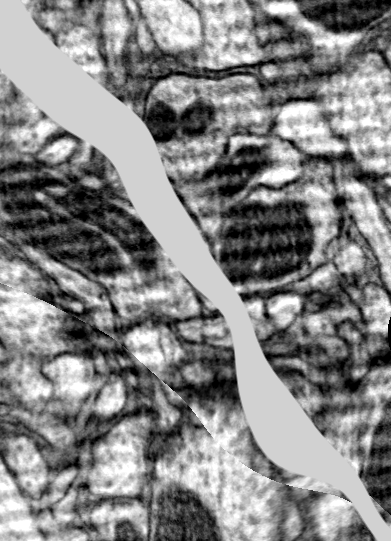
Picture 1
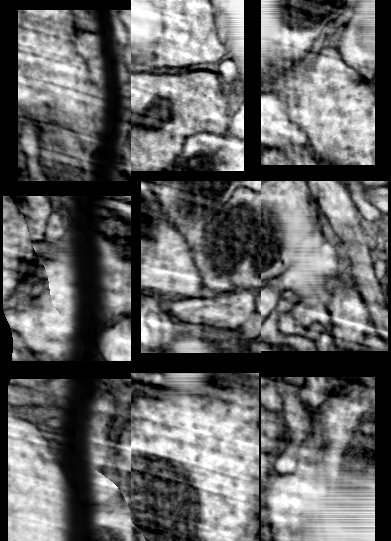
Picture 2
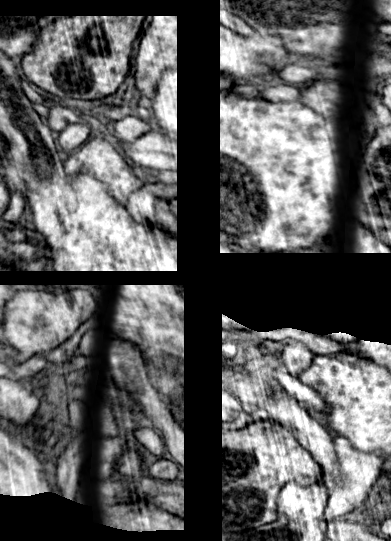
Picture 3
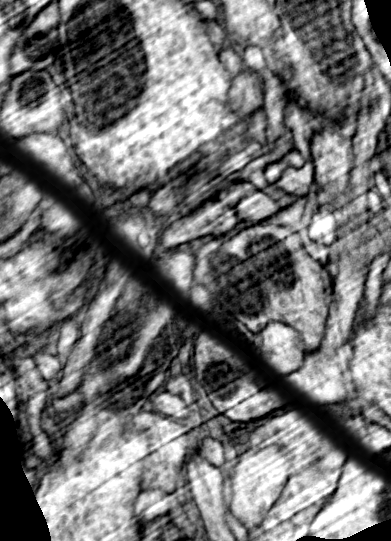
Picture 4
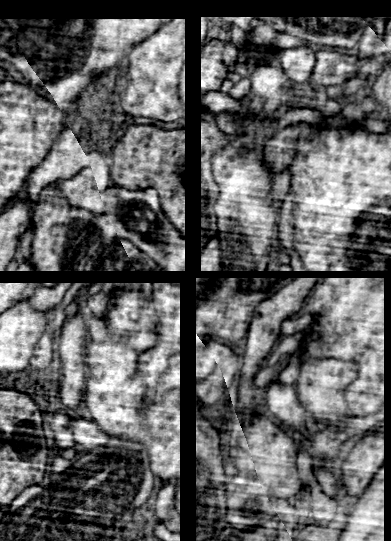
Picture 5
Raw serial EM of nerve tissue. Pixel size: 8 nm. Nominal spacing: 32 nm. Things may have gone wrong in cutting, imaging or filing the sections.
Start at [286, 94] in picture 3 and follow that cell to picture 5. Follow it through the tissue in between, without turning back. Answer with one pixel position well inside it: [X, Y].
[281, 185]

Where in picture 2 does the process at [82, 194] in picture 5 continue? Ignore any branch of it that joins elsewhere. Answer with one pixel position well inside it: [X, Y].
[209, 160]

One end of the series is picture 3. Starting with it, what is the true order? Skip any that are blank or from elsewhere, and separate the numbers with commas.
3, 4, 2, 1, 5

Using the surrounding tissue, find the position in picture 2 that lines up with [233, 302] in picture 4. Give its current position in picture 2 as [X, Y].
[225, 221]

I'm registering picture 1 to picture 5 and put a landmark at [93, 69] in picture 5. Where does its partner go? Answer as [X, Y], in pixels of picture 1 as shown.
[291, 17]

